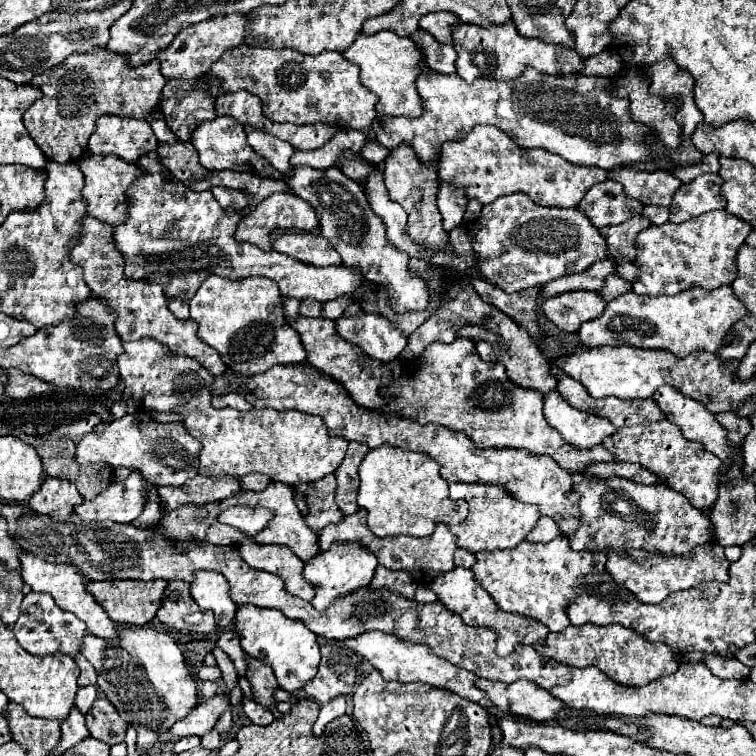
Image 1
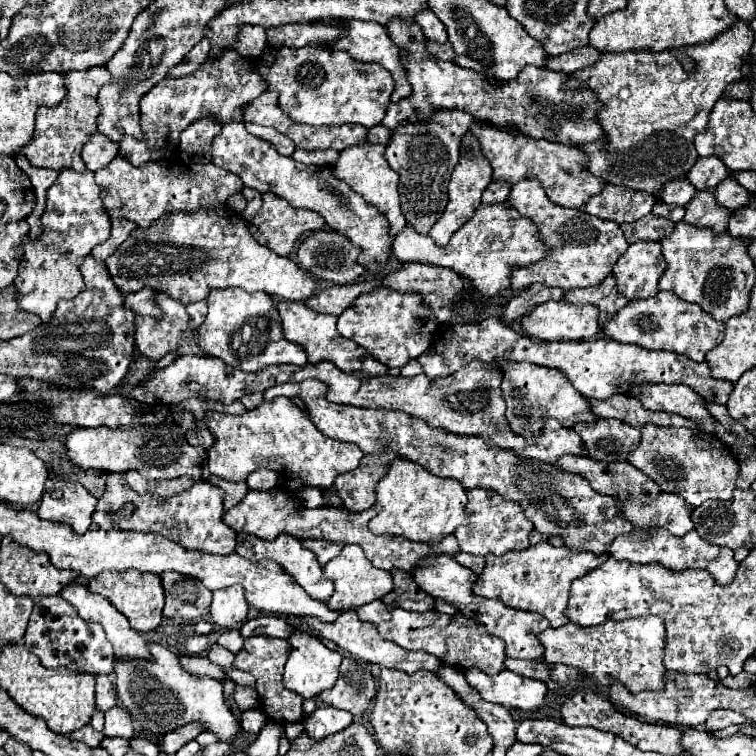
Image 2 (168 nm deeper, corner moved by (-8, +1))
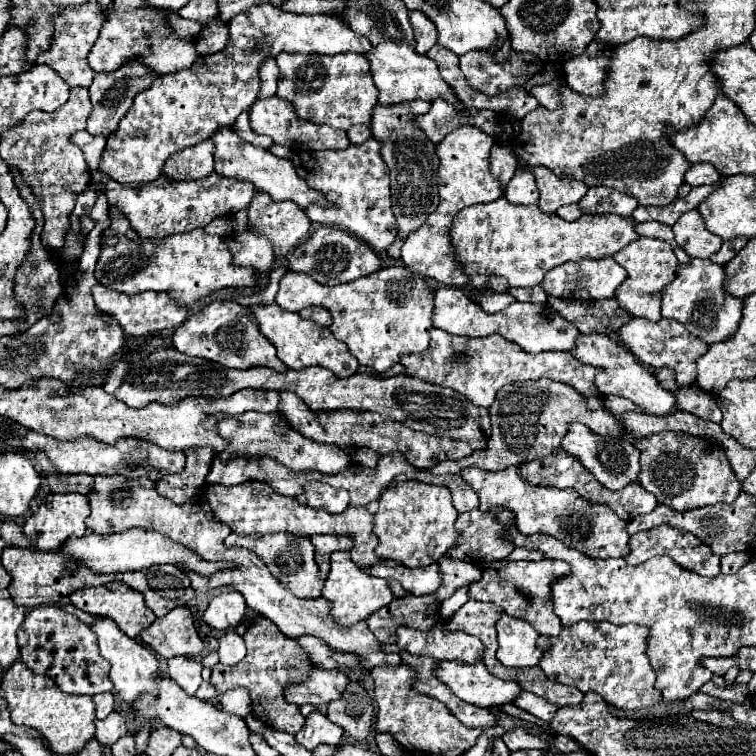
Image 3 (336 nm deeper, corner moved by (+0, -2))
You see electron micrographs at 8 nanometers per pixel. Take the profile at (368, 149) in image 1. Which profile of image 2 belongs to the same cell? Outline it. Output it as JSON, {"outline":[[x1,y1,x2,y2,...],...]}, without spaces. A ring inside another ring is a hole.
{"outline":[[378,125,378,127,372,127,368,129,368,143,382,143,386,145,390,141,390,131,384,127,384,125]]}

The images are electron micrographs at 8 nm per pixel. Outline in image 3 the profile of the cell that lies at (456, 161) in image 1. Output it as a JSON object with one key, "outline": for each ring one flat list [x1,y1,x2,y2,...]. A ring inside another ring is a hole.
{"outline":[[526,166,528,172,532,172,536,176,536,186,540,190,540,202,538,208,546,214,554,214,558,208,566,206,566,204,574,204,580,202,582,196,586,194,586,184,578,182,578,180,564,180,558,178,552,170,546,170,544,166]]}

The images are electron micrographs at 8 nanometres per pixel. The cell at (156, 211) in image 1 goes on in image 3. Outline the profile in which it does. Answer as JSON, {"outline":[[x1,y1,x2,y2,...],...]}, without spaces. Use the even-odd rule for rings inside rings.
{"outline":[[190,230,186,234,170,234,170,238,128,240,122,236,106,240,96,264,96,280,110,290,118,290,130,296,146,290,166,292,170,298,174,298,174,302,190,306,192,302,222,288,256,290,260,276,254,268,232,264,226,236,206,234,204,230]]}

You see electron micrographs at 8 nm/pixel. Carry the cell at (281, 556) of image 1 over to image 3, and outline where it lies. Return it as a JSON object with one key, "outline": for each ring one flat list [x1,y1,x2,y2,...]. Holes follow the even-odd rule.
{"outline":[[280,532,280,534,266,534,266,536,240,536,240,534,230,534,224,540,226,546,240,546,240,548,248,548,252,552,256,552,264,564,268,566,268,570,282,582,290,584,290,590,298,596,298,598,320,598,322,586,324,586,324,578,320,576,318,564,314,562,314,546,308,538,304,536,294,536,288,532]]}

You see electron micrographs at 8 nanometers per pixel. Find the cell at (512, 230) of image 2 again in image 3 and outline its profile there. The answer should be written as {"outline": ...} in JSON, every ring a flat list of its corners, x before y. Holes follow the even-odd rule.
{"outline":[[504,196,488,204,466,206,452,222,450,244,454,258,468,276,476,292,490,288,490,278,506,278,508,288,536,286,544,274,568,260,614,256,626,244,636,240,634,218,616,214,584,214,576,222,564,222,556,214,544,214,538,206,514,206]]}

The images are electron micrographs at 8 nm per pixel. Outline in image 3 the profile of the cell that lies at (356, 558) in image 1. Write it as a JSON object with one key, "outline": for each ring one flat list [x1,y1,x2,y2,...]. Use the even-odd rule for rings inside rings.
{"outline":[[334,552,330,558,330,572,322,590,322,596,332,602,332,618,340,626,354,626,356,622,368,618,372,612,376,612,382,606,388,606,392,600,392,592,388,588,388,582,384,578,374,578,366,574,362,568,358,568,350,560,350,552]]}

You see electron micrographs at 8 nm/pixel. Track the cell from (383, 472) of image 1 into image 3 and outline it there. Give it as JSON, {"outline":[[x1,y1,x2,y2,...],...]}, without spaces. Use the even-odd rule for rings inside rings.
{"outline":[[414,480,396,482,380,496,378,512,374,514,374,534,380,540,376,554,384,560,396,560,408,568,438,562,458,538,458,530,454,528,456,516,458,512,446,486,432,486]]}

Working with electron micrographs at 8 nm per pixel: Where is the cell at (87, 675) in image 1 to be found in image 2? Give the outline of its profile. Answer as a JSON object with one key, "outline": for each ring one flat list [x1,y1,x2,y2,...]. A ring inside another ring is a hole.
{"outline":[[98,675,96,677,96,707,106,713,110,707,116,707,116,705,118,705,118,699,116,699,116,687,112,679]]}

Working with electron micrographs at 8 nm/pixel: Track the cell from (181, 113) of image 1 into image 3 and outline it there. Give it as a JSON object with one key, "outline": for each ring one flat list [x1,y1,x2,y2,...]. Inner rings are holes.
{"outline":[[212,140,200,142,198,146,188,146,174,152,162,170,162,174,172,180,200,180,214,172,214,144]]}

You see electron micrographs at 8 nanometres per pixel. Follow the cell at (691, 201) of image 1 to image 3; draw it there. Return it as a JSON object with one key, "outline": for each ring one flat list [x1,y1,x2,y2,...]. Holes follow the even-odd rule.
{"outline":[[690,210,682,214,680,220,672,226,672,230,678,246,684,248,686,254,694,258,710,258,722,246,722,238,706,230,698,210]]}

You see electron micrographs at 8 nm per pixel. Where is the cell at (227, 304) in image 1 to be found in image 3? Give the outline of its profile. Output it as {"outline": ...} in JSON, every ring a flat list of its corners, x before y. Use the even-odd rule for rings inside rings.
{"outline":[[216,300,208,306,204,306,198,314,190,316,182,326,176,328,174,346,176,346,176,350,180,350,188,356,214,360,226,368,248,370,254,366,266,366,276,372,288,370,288,366,276,356,276,348,260,332,260,326,258,326,252,310,242,304,230,302,230,300]]}

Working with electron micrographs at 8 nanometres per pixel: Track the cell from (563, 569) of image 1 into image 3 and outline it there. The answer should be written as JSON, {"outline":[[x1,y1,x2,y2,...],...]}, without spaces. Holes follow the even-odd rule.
{"outline":[[542,558,542,560,520,560,520,562,490,562,488,568,482,572,482,580,470,584,468,598,492,602,500,606,506,614,514,618,522,618,530,622,540,634,556,636,562,630,560,618,552,610,552,582,570,574,570,564,556,558]]}

